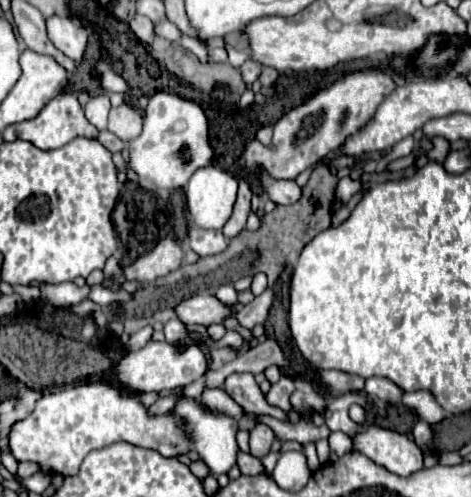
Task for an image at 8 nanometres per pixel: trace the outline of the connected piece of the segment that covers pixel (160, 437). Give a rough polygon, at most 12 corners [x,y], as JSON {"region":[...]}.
{"region":[[109,380],[43,392],[9,432],[17,462],[75,476],[117,442],[191,450],[183,418]]}

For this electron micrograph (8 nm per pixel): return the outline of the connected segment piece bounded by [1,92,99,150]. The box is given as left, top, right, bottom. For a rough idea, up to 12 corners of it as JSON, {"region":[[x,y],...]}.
{"region":[[61,92],[35,118],[7,126],[3,140],[41,150],[97,138],[77,96]]}

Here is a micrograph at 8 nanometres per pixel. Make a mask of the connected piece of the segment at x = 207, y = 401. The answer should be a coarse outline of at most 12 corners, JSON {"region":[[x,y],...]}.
{"region":[[221,388],[205,390],[201,402],[239,420],[243,416]]}

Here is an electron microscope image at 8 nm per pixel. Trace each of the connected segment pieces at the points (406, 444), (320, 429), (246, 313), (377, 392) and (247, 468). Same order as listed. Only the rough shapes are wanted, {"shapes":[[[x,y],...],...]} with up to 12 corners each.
{"shapes":[[[377,424],[353,448],[397,476],[423,468],[407,434]],[[259,416],[279,436],[303,446],[329,436],[327,426],[315,426],[307,418],[281,422]],[[267,288],[241,312],[239,324],[251,330],[265,322],[273,302],[273,290]],[[367,378],[365,392],[401,404],[403,390],[387,378]],[[237,452],[241,474],[255,476],[263,472],[261,460],[247,452]]]}

